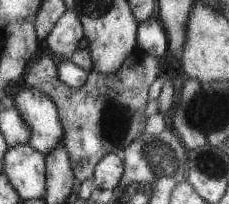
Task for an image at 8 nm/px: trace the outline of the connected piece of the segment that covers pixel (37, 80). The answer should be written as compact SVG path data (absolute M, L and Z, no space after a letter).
M137 46L126 56L121 67L110 75L90 70L85 83L74 94L56 94L56 75L52 74L52 58L43 49L27 63L20 82L50 97L57 108L63 130L62 144L66 149L73 176L82 182L93 178L94 165L106 153L120 154L128 143L144 131L148 86L162 71L159 58L141 51Z

